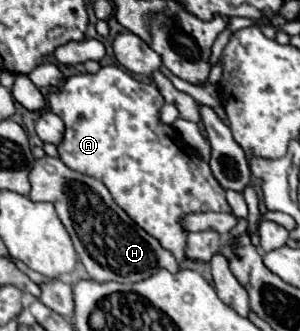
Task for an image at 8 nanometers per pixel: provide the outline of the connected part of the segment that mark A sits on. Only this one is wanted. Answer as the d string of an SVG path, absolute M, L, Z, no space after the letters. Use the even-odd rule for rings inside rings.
M103 66L97 74L75 74L63 82L61 88L49 92L49 108L65 122L63 140L57 144L59 158L65 166L101 180L111 192L117 206L121 206L127 216L141 226L147 234L157 238L163 248L173 252L179 262L187 262L183 248L187 232L181 228L179 218L189 212L213 210L213 212L231 212L225 200L225 190L213 178L211 168L189 150L173 126L159 122L159 110L163 108L163 96L155 84L145 84L135 80L131 74L117 66Z

